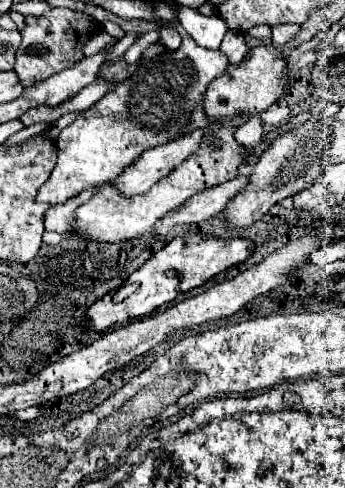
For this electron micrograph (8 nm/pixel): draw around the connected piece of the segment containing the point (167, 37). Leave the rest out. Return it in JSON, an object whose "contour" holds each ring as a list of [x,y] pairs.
{"contour":[[[161,28],[161,40],[169,50],[177,50],[181,46],[181,36],[173,28]]]}

